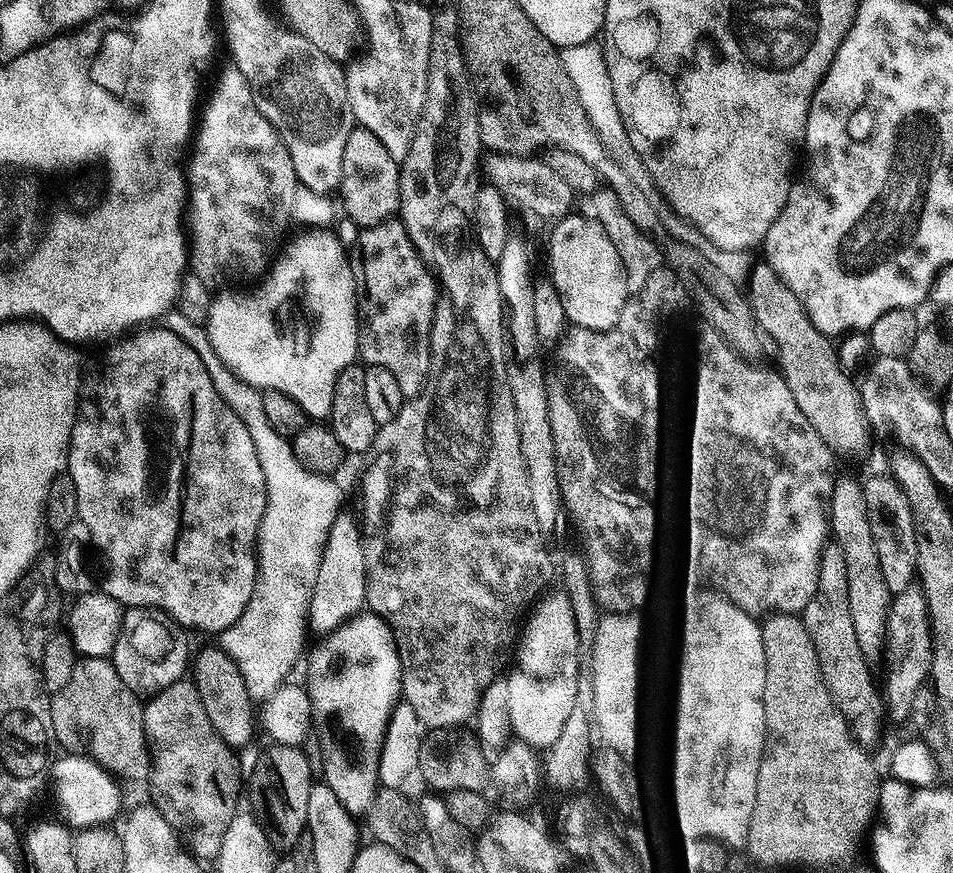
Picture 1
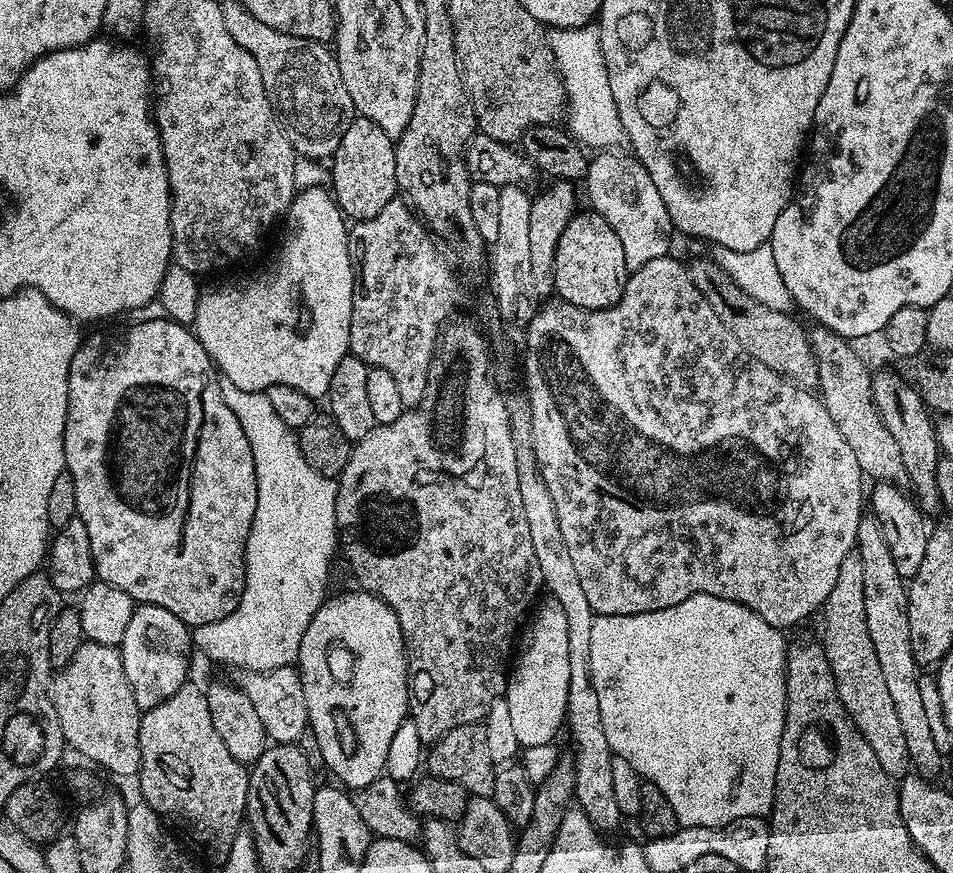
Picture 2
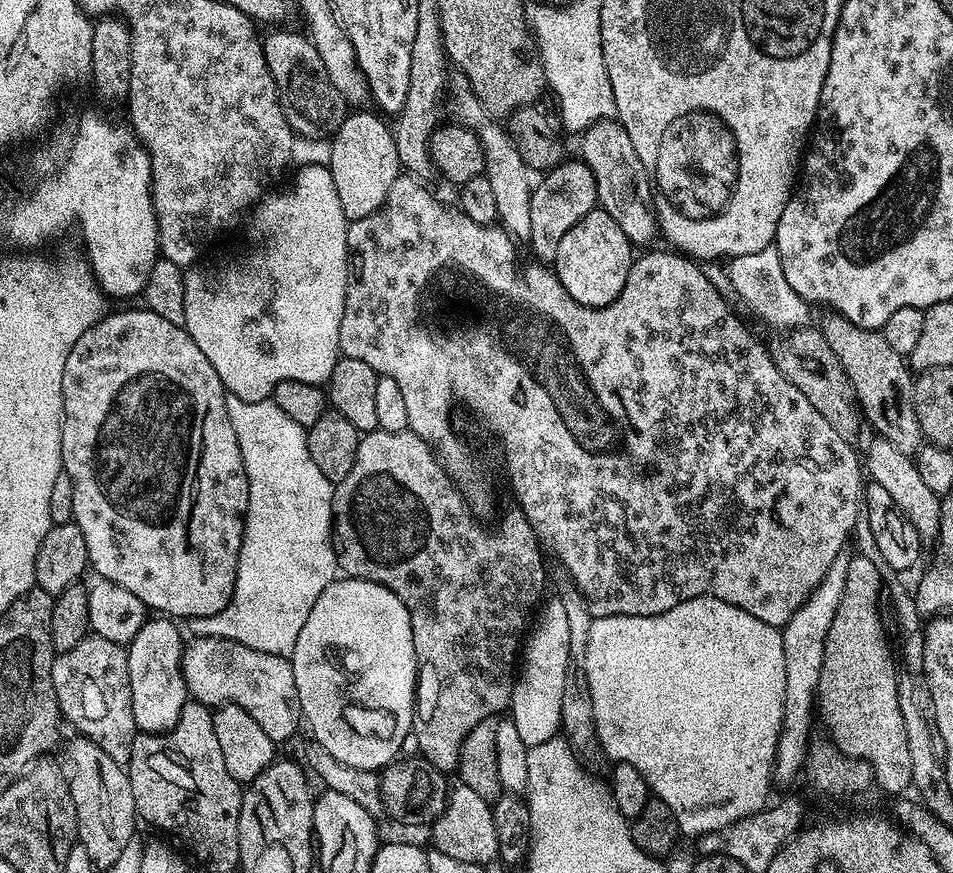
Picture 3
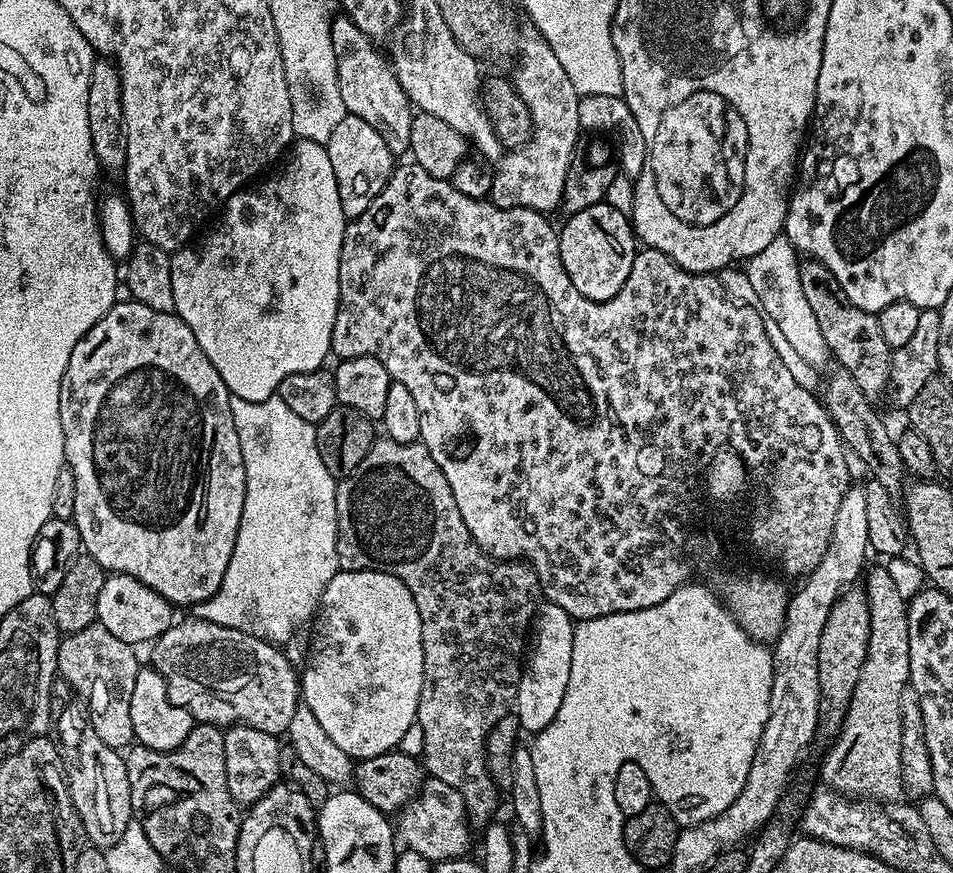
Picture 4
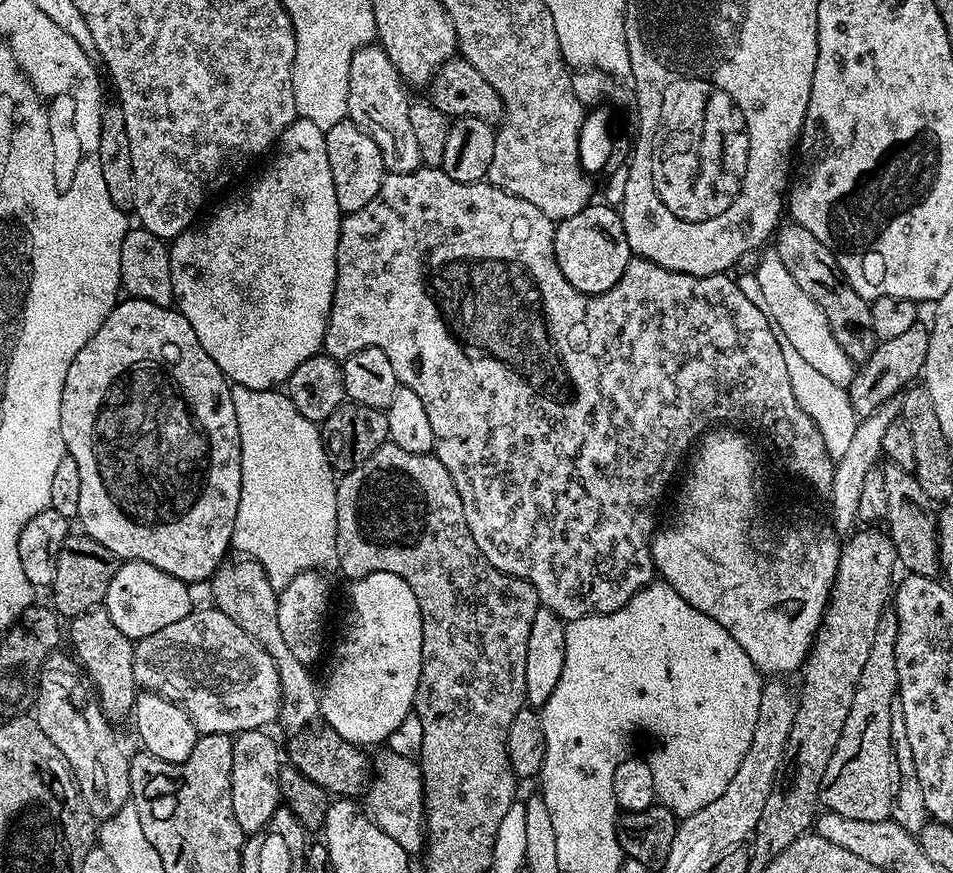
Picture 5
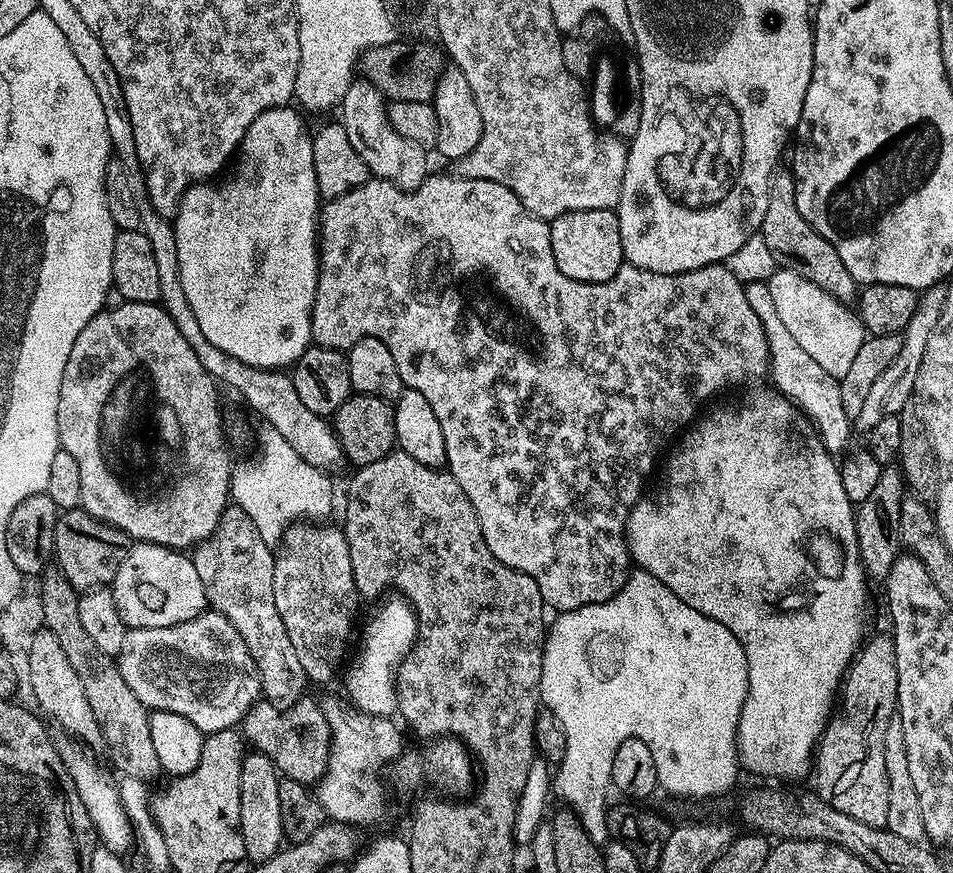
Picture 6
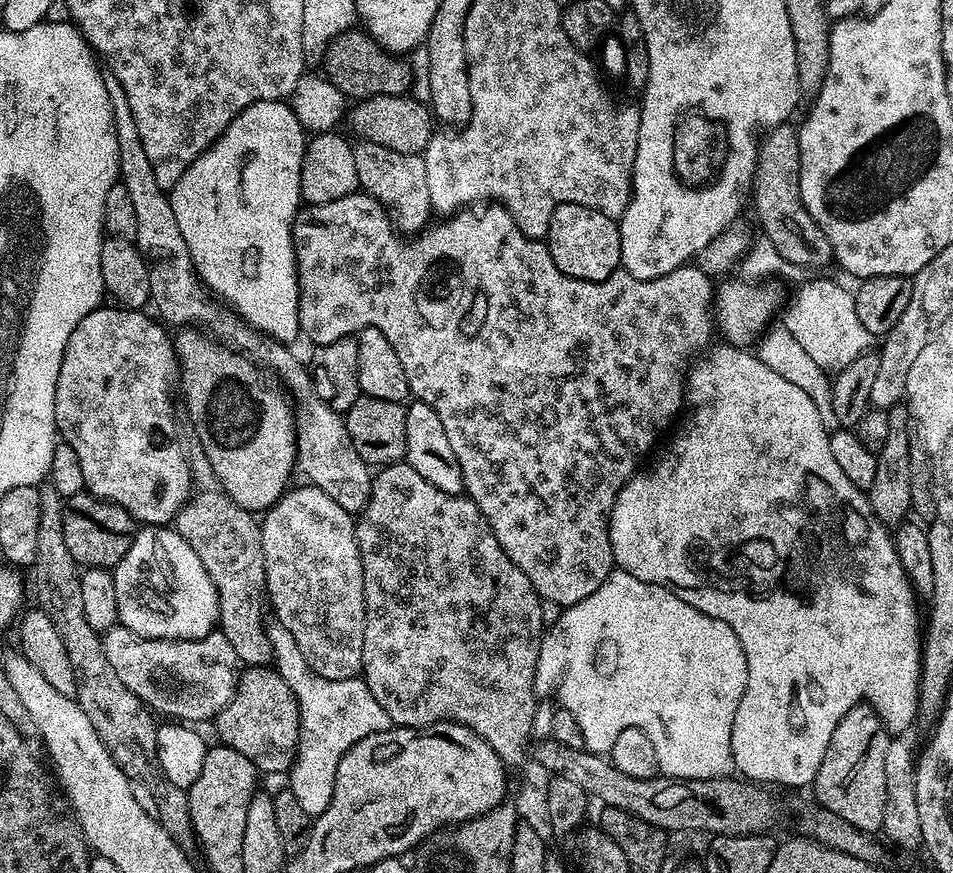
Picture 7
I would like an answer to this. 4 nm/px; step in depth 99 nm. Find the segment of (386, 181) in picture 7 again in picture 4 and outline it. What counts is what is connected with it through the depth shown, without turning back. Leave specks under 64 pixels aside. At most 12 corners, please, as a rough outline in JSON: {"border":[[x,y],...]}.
{"border":[[343,14],[332,21],[347,115],[393,157],[414,109],[389,61]]}

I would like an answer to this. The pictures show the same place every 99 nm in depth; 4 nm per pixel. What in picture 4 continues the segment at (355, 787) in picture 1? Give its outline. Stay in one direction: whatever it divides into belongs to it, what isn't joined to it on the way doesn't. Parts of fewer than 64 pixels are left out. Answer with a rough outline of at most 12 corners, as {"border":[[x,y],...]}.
{"border":[[337,570],[302,702],[353,761],[399,749],[424,685],[398,577]]}

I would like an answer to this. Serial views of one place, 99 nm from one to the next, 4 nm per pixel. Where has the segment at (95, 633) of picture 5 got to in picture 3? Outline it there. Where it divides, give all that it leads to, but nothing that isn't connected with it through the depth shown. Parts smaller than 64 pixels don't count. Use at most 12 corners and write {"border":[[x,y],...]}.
{"border":[[95,634],[52,662],[73,724],[121,766],[138,735],[127,647]]}

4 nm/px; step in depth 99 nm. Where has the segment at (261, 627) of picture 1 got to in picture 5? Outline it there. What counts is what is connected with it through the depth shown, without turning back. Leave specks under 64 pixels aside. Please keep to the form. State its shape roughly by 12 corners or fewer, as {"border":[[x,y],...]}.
{"border":[[232,388],[231,547],[276,590],[336,554],[334,465],[283,391]]}

